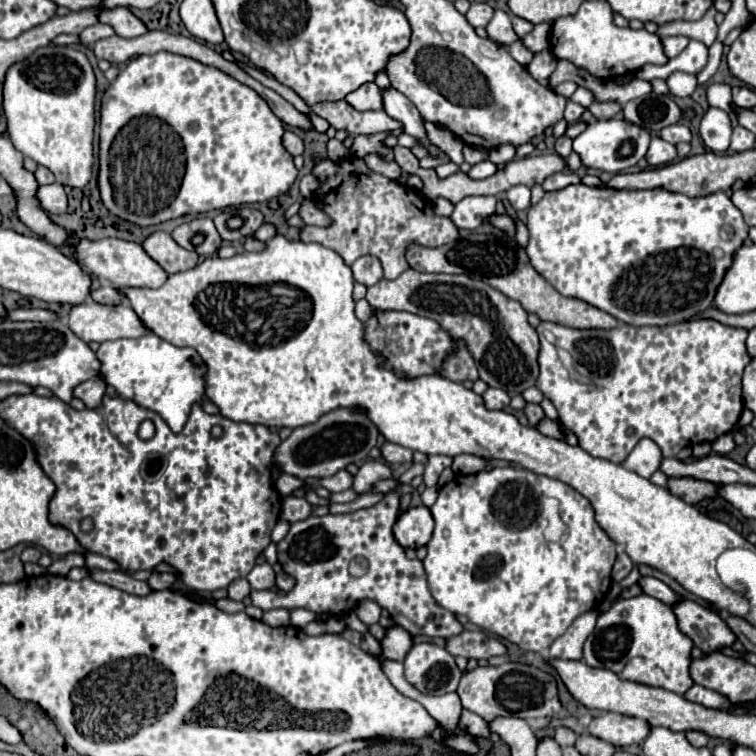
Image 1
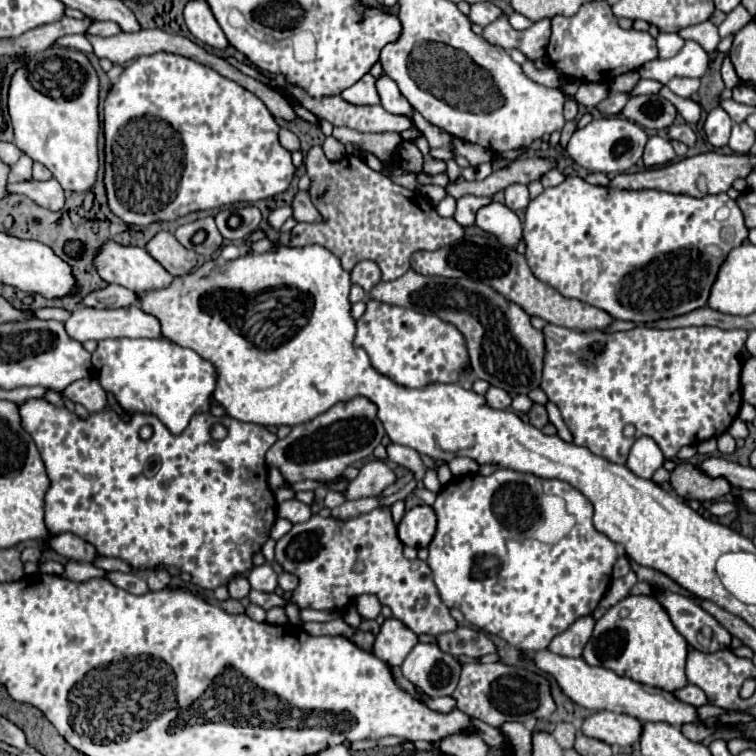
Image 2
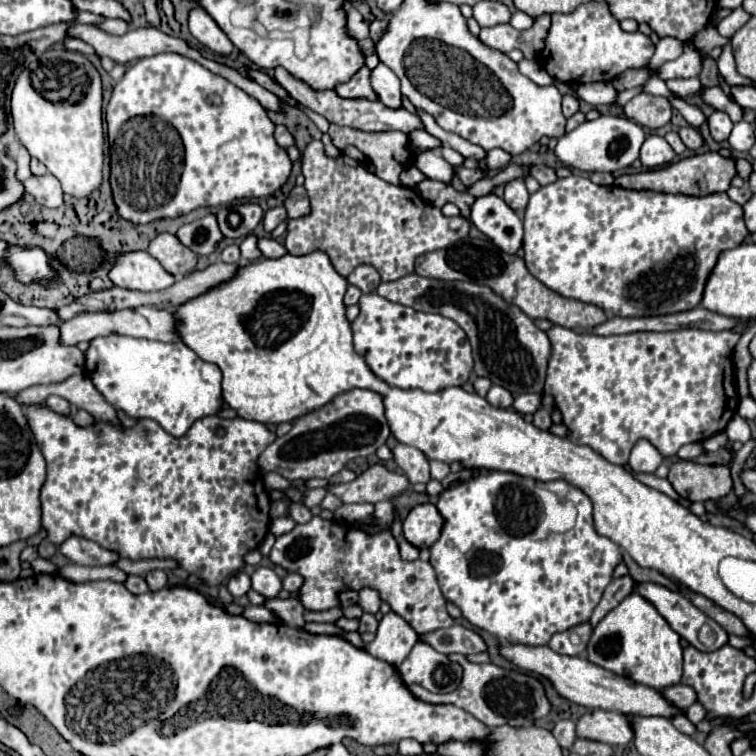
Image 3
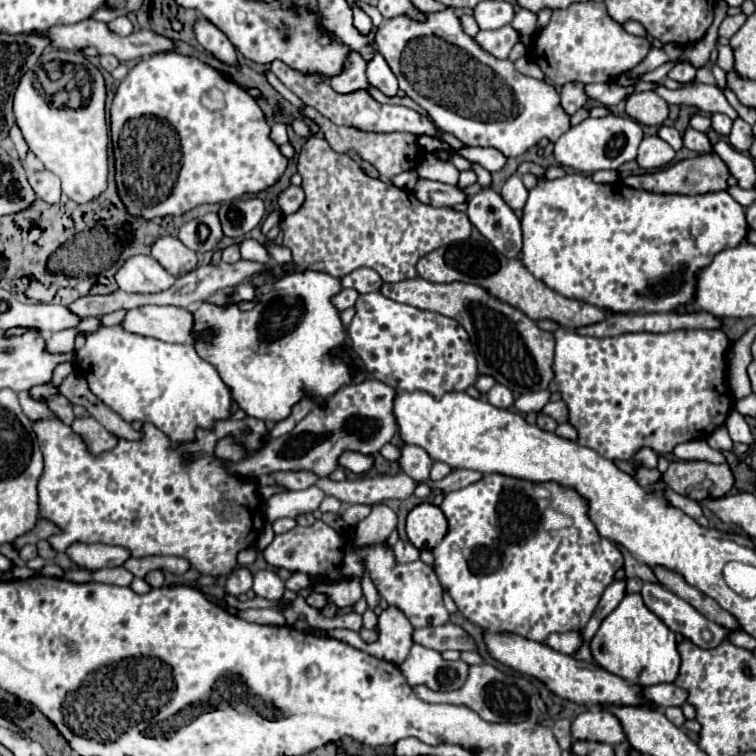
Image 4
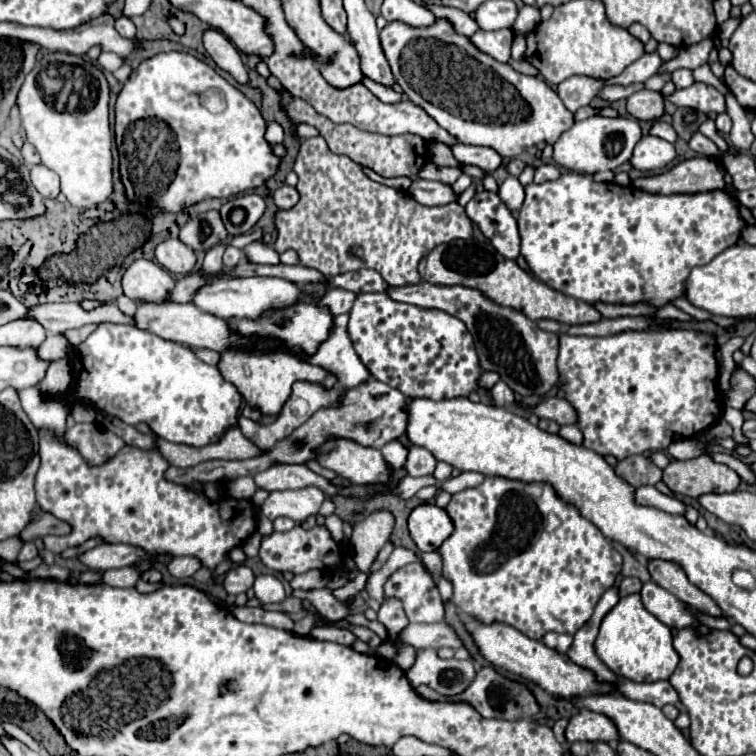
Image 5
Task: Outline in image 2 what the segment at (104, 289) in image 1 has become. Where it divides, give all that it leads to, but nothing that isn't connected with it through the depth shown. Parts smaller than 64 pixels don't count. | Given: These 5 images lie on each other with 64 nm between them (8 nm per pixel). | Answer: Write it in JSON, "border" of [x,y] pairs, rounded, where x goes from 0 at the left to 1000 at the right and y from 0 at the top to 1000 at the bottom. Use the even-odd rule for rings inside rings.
{"border":[[[143,376],[140,381],[124,384],[114,394],[108,394],[108,402],[122,407],[161,407],[177,399],[180,399],[180,389],[156,376]]]}

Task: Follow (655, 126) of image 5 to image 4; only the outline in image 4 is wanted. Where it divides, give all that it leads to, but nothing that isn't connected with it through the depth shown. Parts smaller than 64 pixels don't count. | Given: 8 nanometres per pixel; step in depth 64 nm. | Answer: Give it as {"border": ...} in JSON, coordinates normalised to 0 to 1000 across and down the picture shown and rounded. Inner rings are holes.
{"border":[[[873,167],[873,175],[870,175],[870,180],[876,183],[876,185],[881,185],[894,201],[897,198],[902,198],[902,180],[899,180],[899,175],[892,169],[892,167]]]}

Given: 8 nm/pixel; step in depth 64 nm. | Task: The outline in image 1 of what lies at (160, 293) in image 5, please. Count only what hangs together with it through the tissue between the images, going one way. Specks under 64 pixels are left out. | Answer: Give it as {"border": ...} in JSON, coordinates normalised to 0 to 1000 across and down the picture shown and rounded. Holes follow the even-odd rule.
{"border":[[[108,315],[98,323],[101,344],[132,370],[148,373],[153,381],[172,381],[172,378],[190,378],[190,381],[212,381],[222,362],[212,349],[206,349],[185,323],[159,317],[159,315],[138,315],[138,317],[116,317]]]}

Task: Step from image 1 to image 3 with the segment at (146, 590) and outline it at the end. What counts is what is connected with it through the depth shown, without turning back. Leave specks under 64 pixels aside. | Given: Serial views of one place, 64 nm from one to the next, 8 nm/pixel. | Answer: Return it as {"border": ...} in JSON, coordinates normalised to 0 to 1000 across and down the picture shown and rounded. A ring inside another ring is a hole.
{"border":[[[169,762],[169,765],[164,767],[164,775],[167,775],[169,780],[175,780],[177,786],[190,786],[190,783],[196,780],[196,772],[193,772],[193,767],[190,767],[188,762]]]}

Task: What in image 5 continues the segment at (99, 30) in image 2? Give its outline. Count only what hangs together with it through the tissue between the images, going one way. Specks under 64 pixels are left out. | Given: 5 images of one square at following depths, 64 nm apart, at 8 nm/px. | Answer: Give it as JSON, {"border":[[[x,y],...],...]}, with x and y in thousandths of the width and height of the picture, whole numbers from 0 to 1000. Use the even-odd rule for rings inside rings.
{"border":[[[159,21],[151,34],[153,34],[153,40],[159,42],[159,48],[164,48],[164,50],[177,50],[177,48],[180,48],[180,34],[177,34],[175,26],[167,24],[167,21]]]}

